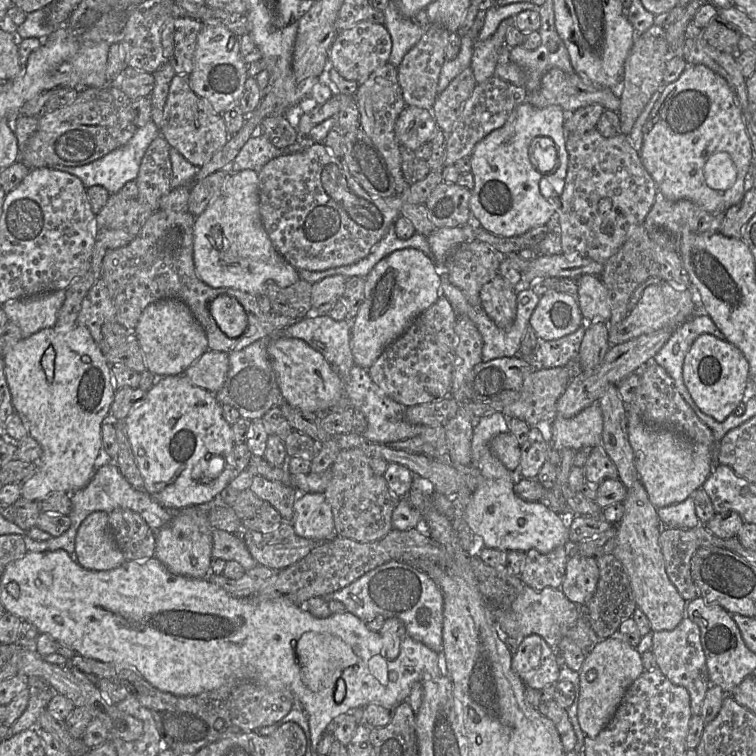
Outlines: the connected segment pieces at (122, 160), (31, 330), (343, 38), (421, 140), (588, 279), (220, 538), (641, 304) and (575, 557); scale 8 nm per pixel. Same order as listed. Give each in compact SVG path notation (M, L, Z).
M150 120L145 126L137 128L135 134L125 145L111 151L100 159L75 167L56 165L54 169L67 172L78 177L86 189L94 185L100 185L110 194L118 193L127 182L136 180L142 158L150 143L158 136L161 136L159 128L153 120Z
M57 290L9 300L1 306L8 320L20 328L22 338L27 338L55 326L65 295L65 290Z
M363 20L337 33L328 59L342 77L362 84L374 70L388 62L391 47L391 36L384 24Z
M406 106L396 120L395 136L400 146L415 151L429 142L437 129L439 128L431 110Z
M583 274L576 278L577 302L587 322L606 322L611 317L608 290L599 276Z
M214 528L212 530L212 538L213 558L221 558L225 561L236 561L242 565L245 570L249 570L258 565L250 554L243 539L238 534Z
M667 281L647 286L636 306L628 312L626 317L614 326L608 326L608 341L610 345L617 345L630 339L650 334L664 328L676 328L695 314L693 287L678 290Z
M572 553L567 559L560 589L570 601L582 606L593 597L598 580L599 569L596 559Z

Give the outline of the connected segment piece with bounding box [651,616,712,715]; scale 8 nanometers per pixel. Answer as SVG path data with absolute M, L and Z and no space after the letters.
M686 616L672 631L654 632L651 651L659 670L670 682L684 687L688 691L692 715L701 715L706 692L712 684L701 643L699 626Z

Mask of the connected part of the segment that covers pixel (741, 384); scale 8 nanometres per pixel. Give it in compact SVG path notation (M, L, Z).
M711 334L700 335L690 347L683 364L683 381L698 408L718 422L724 421L744 398L749 362L742 351Z

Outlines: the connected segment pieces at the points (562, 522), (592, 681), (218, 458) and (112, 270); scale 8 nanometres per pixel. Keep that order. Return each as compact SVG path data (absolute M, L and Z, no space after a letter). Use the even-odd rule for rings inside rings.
M502 413L476 420L472 436L472 462L482 475L482 482L474 491L466 507L464 518L476 536L479 546L497 550L521 550L527 553L535 549L548 554L559 546L569 543L568 519L542 502L526 502L514 492L515 475L490 451L490 441L501 433L508 433L508 418Z
M615 635L600 641L586 656L579 672L578 721L582 731L595 738L612 719L630 685L645 671L641 655L627 640Z
M185 374L162 376L162 378L147 390L145 397L134 405L124 419L124 423L137 467L144 480L146 492L167 510L178 511L184 507L209 502L224 490L229 482L238 475L233 457L235 442L233 440L232 425L223 417L222 404L218 402L213 393L193 384Z
M157 210L148 218L140 232L128 245L109 251L102 262L101 279L104 281L115 309L115 320L135 330L144 309L162 298L182 300L203 327L208 349L230 354L251 345L270 334L294 325L301 319L263 312L256 296L233 288L213 288L197 275L194 264L194 224L196 217L189 211ZM220 294L233 296L242 305L248 324L238 337L230 338L219 328L209 311L209 303Z

